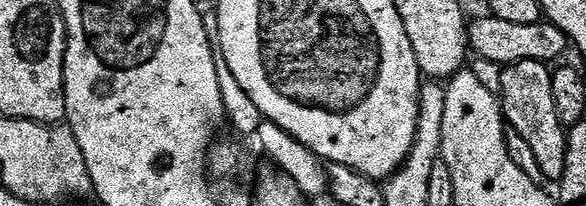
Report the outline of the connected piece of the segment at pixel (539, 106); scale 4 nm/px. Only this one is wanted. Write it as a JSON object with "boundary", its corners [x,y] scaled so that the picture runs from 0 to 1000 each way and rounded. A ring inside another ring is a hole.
{"boundary":[[[894,291],[867,316],[857,350],[862,354],[855,369],[852,481],[867,617],[882,631],[906,709],[908,743],[920,786],[920,825],[930,850],[932,879],[957,879],[961,825],[968,806],[968,626],[947,553],[947,476],[940,456],[944,359],[939,316]]]}

